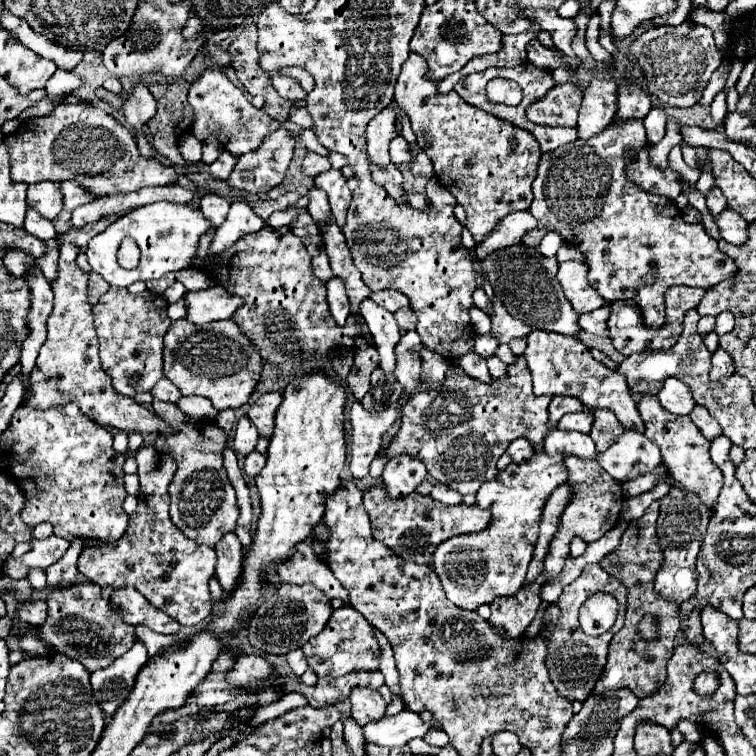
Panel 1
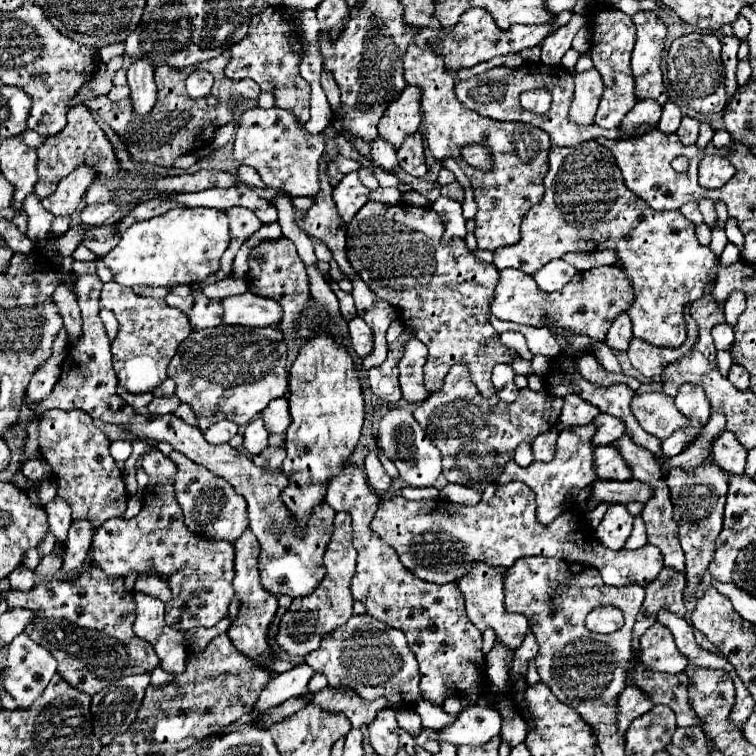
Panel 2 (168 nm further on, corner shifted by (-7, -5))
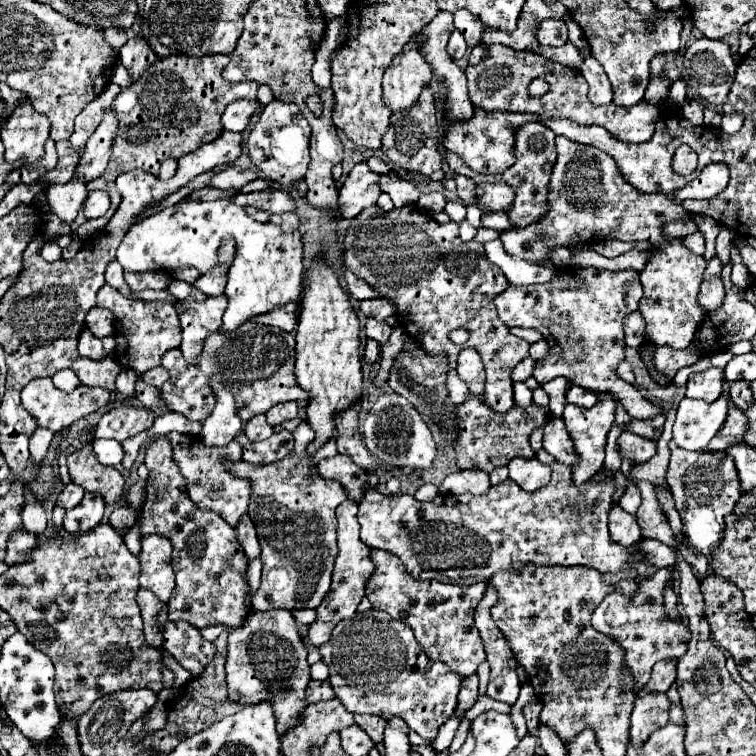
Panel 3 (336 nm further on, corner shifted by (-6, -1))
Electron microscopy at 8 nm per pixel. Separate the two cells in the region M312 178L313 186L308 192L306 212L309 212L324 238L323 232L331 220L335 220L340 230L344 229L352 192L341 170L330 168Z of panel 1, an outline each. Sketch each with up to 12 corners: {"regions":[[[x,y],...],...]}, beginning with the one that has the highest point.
{"regions":[[[341,170],[312,178],[312,187],[326,193],[339,229],[346,224],[352,192]],[[312,187],[306,212],[324,238],[333,220],[325,192]]]}

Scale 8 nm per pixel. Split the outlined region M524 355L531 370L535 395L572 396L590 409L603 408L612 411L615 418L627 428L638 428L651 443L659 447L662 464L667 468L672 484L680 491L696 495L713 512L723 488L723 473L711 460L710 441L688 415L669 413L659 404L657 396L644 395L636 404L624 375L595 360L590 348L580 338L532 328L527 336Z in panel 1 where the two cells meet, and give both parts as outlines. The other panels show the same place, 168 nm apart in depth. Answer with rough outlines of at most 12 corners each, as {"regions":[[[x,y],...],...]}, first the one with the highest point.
{"regions":[[[532,328],[524,352],[535,395],[568,395],[644,423],[624,375],[587,344]],[[644,395],[637,411],[672,484],[713,512],[723,488],[688,415]]]}

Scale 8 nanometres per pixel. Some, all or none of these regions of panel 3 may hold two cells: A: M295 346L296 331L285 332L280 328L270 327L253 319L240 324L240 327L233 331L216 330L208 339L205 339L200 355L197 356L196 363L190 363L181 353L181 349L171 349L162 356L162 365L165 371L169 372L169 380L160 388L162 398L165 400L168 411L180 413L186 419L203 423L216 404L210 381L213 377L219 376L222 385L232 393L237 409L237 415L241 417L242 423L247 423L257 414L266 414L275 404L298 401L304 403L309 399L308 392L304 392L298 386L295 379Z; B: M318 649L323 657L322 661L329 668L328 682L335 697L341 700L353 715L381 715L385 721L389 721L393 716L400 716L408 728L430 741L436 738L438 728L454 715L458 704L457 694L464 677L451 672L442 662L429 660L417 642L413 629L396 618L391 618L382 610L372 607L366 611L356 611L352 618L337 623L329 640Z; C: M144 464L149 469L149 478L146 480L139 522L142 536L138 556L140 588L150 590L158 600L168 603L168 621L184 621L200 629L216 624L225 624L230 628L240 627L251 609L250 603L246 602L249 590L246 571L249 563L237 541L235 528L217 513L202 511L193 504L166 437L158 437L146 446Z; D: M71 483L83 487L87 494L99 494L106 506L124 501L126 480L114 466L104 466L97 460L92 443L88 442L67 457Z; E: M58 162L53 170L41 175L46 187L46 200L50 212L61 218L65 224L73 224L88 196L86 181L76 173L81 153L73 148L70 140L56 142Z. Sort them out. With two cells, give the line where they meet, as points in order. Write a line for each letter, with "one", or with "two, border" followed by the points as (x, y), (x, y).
A: one
B: one
C: two, border (142, 537), (156, 533), (170, 541), (170, 563), (175, 586), (168, 603)
D: one
E: two, border (76, 174), (66, 182), (50, 185), (46, 189)

